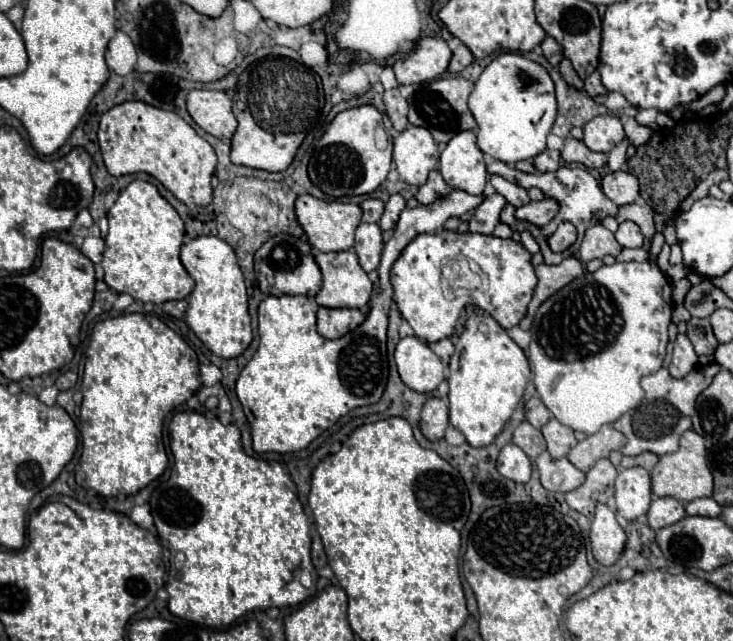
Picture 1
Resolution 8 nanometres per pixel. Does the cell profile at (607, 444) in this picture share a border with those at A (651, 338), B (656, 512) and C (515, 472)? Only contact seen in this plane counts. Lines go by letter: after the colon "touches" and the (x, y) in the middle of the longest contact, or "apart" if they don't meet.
A: touches (599, 428)
B: apart
C: apart

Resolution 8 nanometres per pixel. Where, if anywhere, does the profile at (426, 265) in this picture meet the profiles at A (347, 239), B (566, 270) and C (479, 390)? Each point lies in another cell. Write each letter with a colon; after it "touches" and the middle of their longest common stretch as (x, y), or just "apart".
A: apart
B: touches (532, 295)
C: touches (488, 314)

